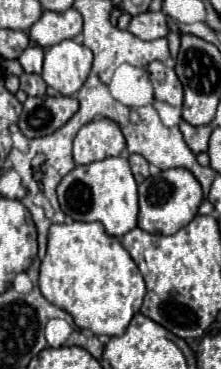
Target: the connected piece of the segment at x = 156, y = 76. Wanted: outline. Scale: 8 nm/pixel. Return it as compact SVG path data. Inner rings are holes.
M151 62L147 72L149 72L149 78L151 78L153 90L155 90L155 100L181 108L183 86L181 86L179 78L175 76L175 70L167 68L163 62Z

